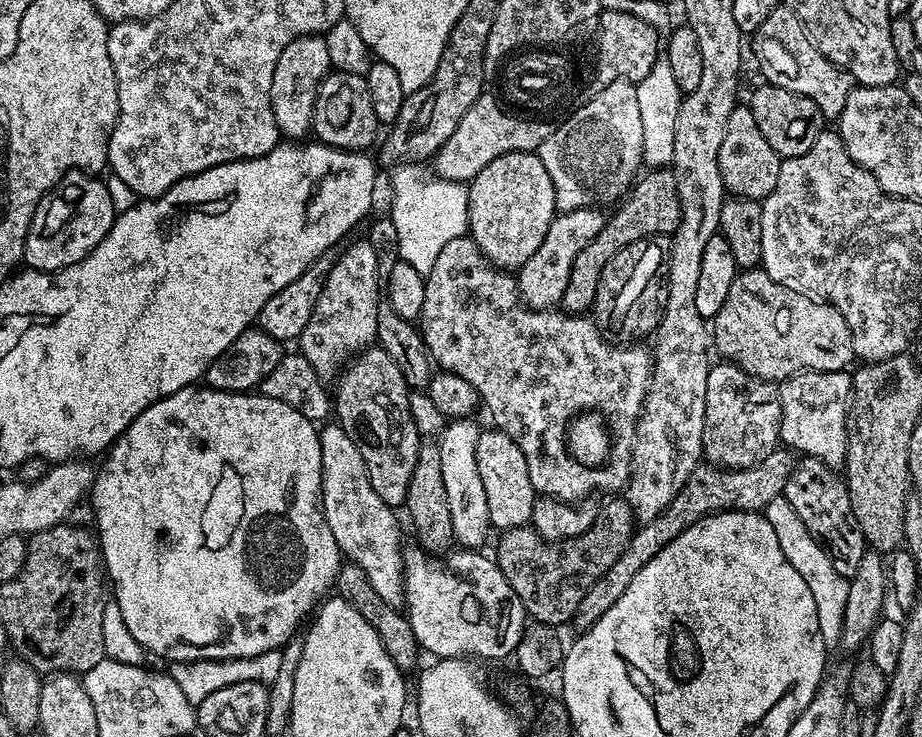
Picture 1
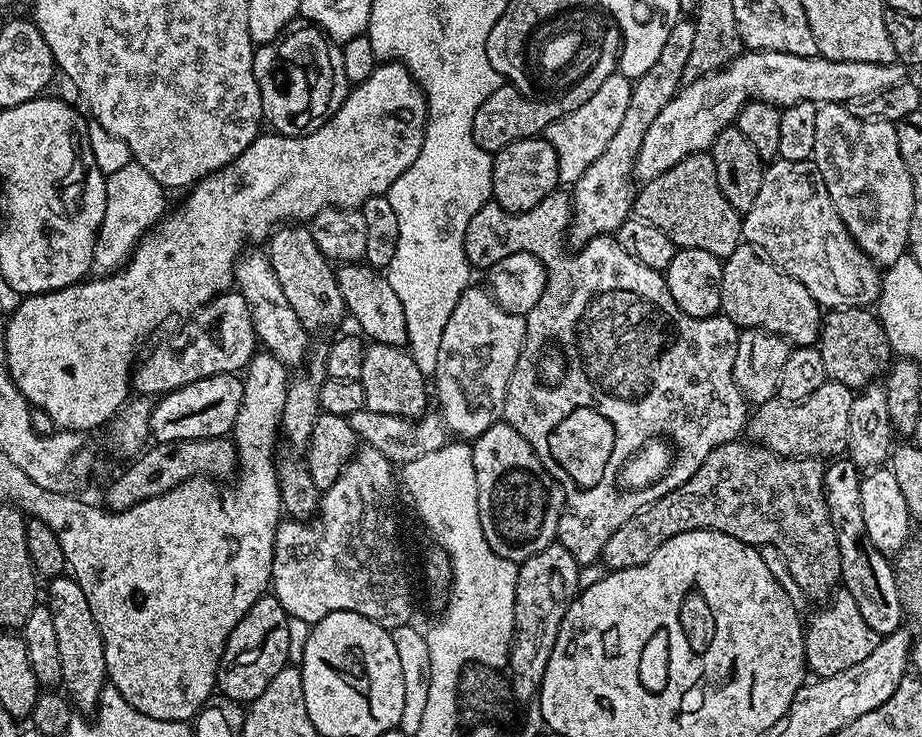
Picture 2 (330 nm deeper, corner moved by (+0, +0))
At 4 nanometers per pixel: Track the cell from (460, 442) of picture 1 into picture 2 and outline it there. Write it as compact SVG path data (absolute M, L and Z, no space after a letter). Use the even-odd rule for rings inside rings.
M470 286L462 298L458 298L458 306L454 306L454 314L450 314L450 322L446 322L446 330L442 333L442 346L438 350L438 366L434 377L434 400L440 403L438 415L453 437L471 442L490 430L490 426L501 423L508 383L514 374L520 350L524 347L524 322L525 317L502 310L487 287Z

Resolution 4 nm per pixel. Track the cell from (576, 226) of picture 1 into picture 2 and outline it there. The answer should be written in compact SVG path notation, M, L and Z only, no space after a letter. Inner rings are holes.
M681 18L670 30L670 35L666 37L666 42L662 45L662 51L658 54L658 59L654 61L654 66L642 74L632 85L630 94L630 106L626 106L626 114L622 118L622 123L618 126L618 131L614 133L614 138L610 138L606 150L602 150L602 155L590 165L590 170L578 178L578 182L571 185L570 199L572 202L572 223L566 233L569 241L576 240L577 245L588 244L596 236L607 236L614 234L622 222L629 219L632 212L632 202L634 199L634 173L636 170L636 159L638 150L642 150L642 142L646 139L646 130L650 130L654 118L662 114L662 109L666 107L666 102L670 102L676 93L680 91L685 83L684 71L686 62L690 58L690 49L694 47L694 23L691 19Z

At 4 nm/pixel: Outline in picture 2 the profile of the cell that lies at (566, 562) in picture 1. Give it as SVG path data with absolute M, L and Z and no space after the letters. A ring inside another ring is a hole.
M737 438L710 450L706 462L698 466L694 478L682 482L674 490L670 490L662 498L652 504L638 509L634 515L606 541L600 560L605 569L617 572L623 568L642 566L670 538L683 532L693 532L709 528L712 532L721 532L727 536L738 538L738 542L746 542L753 546L769 544L778 550L794 573L794 584L816 602L824 602L837 591L840 579L840 555L838 554L838 538L834 534L834 526L830 522L830 510L824 497L825 465L819 459L810 456L780 456L760 444L745 442Z

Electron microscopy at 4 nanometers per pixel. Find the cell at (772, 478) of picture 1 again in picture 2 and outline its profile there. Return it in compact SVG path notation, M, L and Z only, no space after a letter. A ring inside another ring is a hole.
M828 380L802 402L786 402L777 398L767 400L765 404L757 404L751 409L748 418L747 439L777 452L780 456L839 457L848 447L846 426L850 426L853 395L853 389L837 380Z

